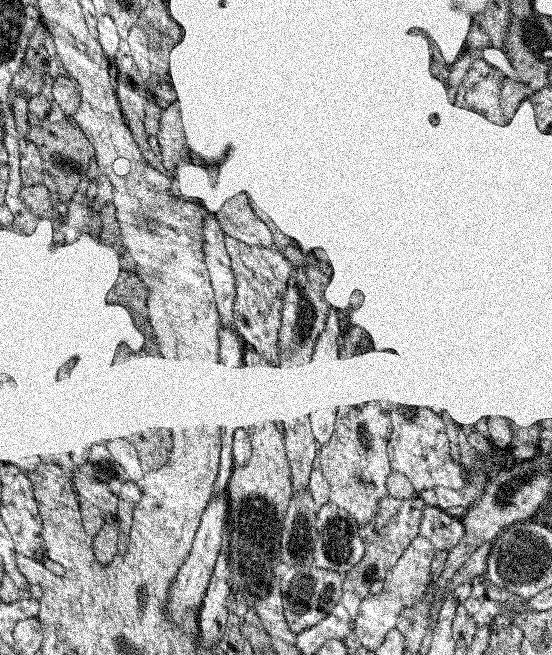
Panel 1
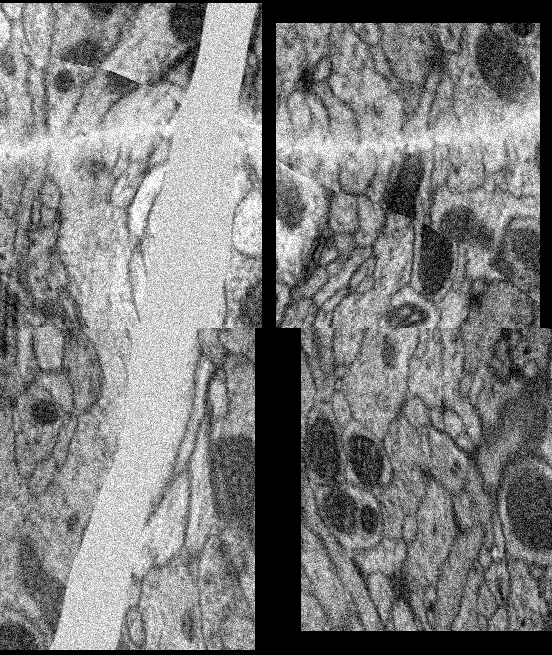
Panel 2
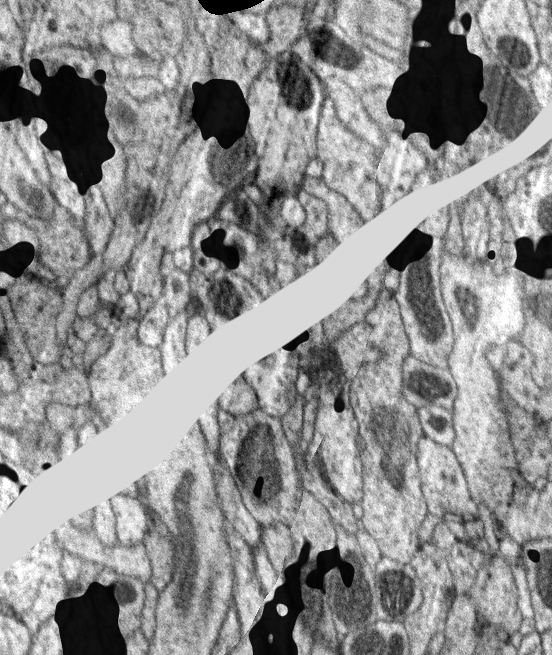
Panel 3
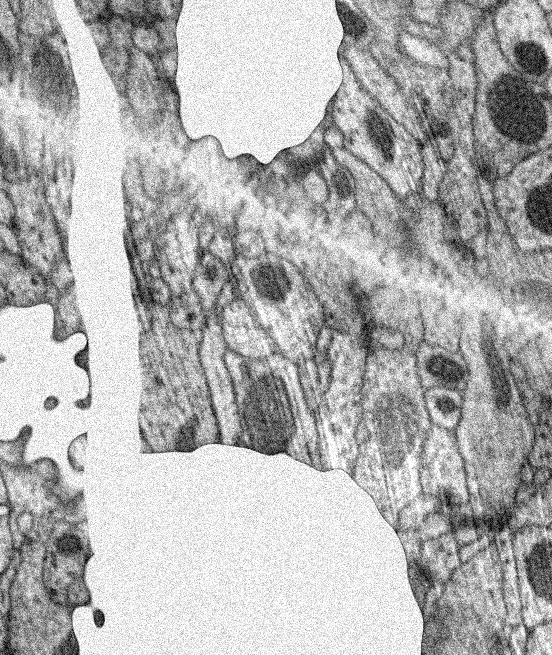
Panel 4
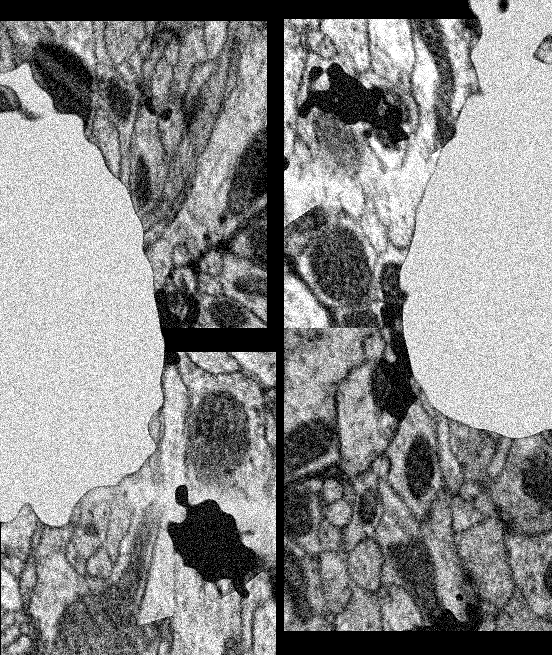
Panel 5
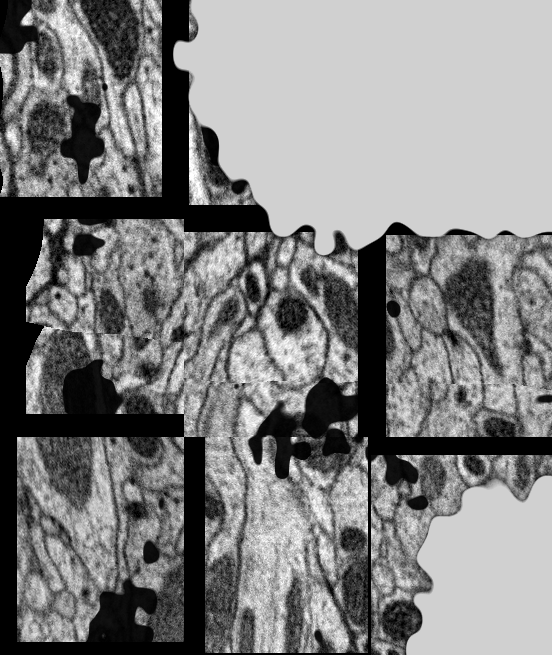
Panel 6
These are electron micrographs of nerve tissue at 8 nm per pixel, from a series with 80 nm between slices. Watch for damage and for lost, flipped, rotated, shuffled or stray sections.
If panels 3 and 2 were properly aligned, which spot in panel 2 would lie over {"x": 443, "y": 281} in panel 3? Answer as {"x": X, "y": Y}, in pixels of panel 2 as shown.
{"x": 429, "y": 202}

